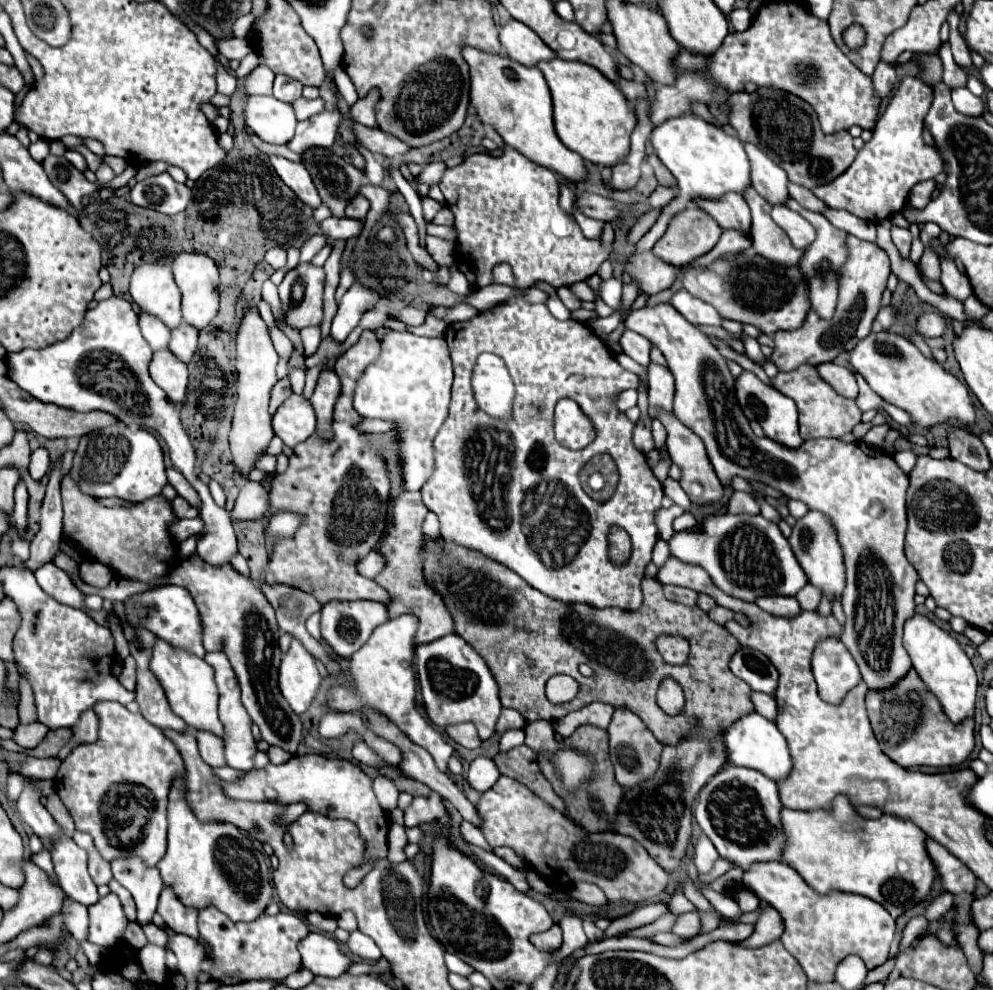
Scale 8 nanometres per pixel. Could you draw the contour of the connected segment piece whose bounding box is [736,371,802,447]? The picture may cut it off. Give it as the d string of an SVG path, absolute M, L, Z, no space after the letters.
M742 371L742 375L736 377L736 399L738 399L744 415L756 419L762 425L766 437L770 437L786 447L798 447L802 443L802 439L798 435L798 409L794 405L794 401L790 397L782 395L780 391L772 389L770 385L762 383L758 379L758 375L754 375L752 371Z

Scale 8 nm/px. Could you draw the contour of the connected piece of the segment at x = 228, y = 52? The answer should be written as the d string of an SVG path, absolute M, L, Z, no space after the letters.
M214 39L214 43L216 43L218 53L222 57L226 57L228 61L232 61L232 59L240 61L252 51L252 47L246 39Z

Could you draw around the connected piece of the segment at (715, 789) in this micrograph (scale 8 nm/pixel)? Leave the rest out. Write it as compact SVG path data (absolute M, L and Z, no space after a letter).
M728 765L702 787L694 817L706 837L714 843L720 857L742 871L748 871L754 863L782 861L786 833L780 811L782 801L778 795L778 785L772 779L754 769Z

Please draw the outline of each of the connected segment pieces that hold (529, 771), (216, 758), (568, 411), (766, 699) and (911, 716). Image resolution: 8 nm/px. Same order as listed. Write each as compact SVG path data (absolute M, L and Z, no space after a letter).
M520 745L520 747L514 747L508 753L496 753L494 763L496 763L496 767L502 775L524 783L542 801L546 801L554 809L566 813L566 809L562 807L564 801L554 793L550 781L540 773L538 763L536 763L536 753L530 747Z
M198 731L196 733L198 739L198 749L202 759L210 765L210 767L224 767L226 765L226 757L224 757L224 741L218 739L216 735L210 735L206 731Z
M572 399L558 401L554 420L556 439L570 449L582 449L594 439L592 423L582 415L580 407Z
M752 693L752 701L754 701L754 709L756 713L760 713L762 717L770 719L770 721L776 721L776 715L778 715L778 707L776 707L776 699L766 695L766 693Z
M914 667L888 689L868 689L866 709L882 751L906 769L916 765L956 767L962 765L976 747L974 719L968 717L962 723L952 723L938 697L930 693Z

